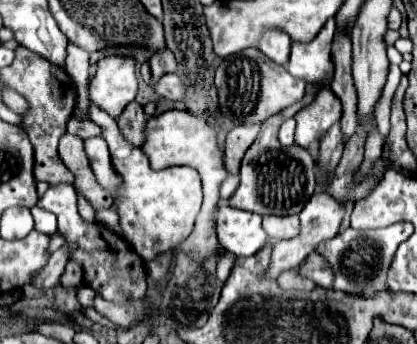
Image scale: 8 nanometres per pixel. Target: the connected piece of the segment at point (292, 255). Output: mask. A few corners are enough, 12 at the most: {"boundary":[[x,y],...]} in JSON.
{"boundary":[[316,190],[302,232],[274,244],[268,276],[300,266],[336,236],[342,204]]}

